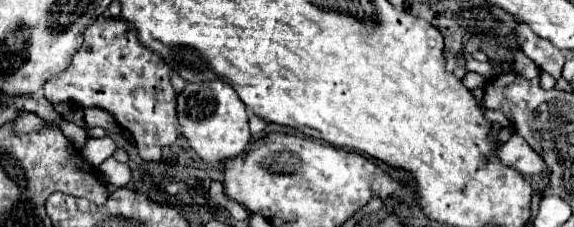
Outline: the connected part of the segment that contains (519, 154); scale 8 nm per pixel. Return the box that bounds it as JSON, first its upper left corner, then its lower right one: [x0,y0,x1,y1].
[500,132,548,176]

